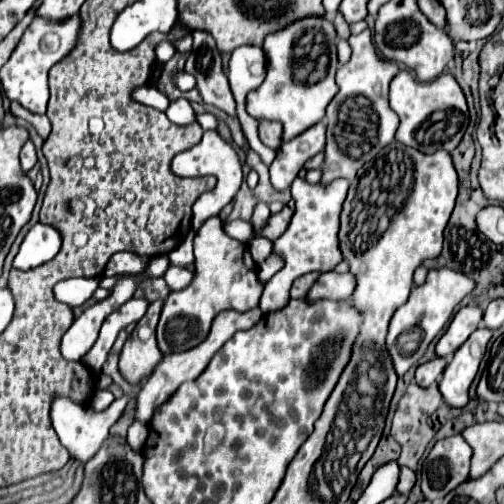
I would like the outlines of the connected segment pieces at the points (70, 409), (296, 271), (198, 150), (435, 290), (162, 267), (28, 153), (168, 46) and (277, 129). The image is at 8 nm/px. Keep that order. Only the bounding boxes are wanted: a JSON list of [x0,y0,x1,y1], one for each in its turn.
[[51,396,129,464],[273,178,349,288],[171,132,243,230],[387,268,475,378],[145,254,169,278],[21,140,37,172],[155,42,175,64],[259,122,283,150]]

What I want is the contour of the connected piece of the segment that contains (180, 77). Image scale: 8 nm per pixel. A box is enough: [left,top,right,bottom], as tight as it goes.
[175,72,195,90]

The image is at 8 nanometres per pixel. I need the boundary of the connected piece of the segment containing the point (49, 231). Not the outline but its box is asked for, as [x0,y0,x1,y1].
[13,224,61,270]

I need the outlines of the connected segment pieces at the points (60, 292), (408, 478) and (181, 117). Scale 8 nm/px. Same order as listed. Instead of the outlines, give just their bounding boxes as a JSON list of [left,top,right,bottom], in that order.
[[55,278,99,308],[397,468,415,494],[165,98,197,126]]

